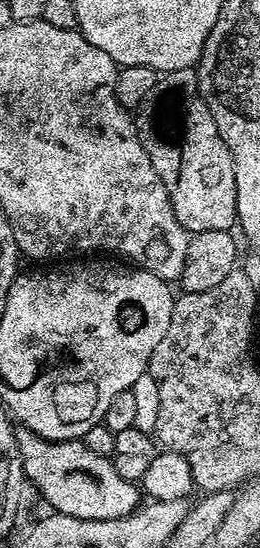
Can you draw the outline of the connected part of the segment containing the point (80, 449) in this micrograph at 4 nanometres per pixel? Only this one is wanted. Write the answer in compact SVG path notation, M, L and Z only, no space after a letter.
M26 430L16 431L23 475L35 483L52 513L60 512L73 518L108 520L129 515L140 507L141 488L134 480L121 478L110 459L93 454L82 440L46 440Z

